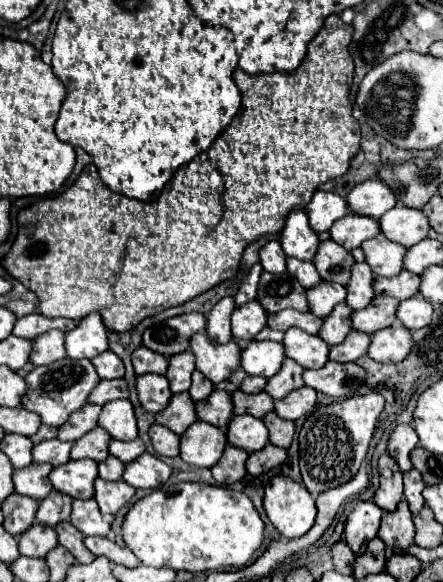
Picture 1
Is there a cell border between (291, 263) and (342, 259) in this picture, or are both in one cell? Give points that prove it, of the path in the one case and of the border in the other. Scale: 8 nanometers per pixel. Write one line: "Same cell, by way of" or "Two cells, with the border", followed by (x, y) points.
Two cells, with the border (312, 261), (312, 264), (314, 264), (314, 266), (316, 267), (316, 270), (318, 271), (318, 274), (320, 274), (320, 276), (322, 277), (322, 280)

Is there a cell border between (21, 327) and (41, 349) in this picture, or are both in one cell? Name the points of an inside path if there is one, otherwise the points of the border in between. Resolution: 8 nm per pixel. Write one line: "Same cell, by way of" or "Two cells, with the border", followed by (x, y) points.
Two cells, with the border (31, 341), (35, 340), (36, 336), (39, 336), (44, 332), (52, 331), (53, 329), (58, 329), (65, 333)

